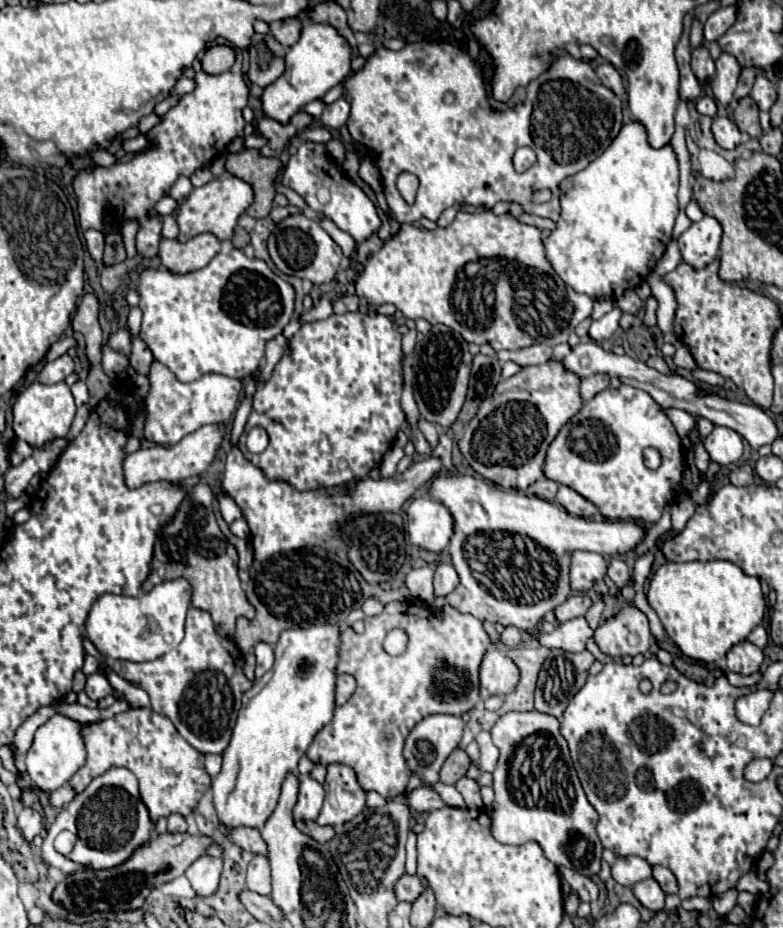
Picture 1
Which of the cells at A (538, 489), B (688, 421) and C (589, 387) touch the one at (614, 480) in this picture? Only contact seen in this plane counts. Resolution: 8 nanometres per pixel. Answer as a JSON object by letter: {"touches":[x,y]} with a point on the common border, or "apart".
{"A":{"touches":[552,479]},"B":{"touches":[672,423]},"C":{"touches":[596,394]}}

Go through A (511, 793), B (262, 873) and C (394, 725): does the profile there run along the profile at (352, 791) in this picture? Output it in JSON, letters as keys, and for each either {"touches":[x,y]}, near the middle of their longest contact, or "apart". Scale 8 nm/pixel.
{"A":"apart","B":"apart","C":{"touches":[354,773]}}

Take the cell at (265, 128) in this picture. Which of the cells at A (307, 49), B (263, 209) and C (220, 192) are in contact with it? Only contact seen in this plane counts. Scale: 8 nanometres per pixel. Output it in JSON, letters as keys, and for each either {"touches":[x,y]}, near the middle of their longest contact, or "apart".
{"A":{"touches":[277,119]},"B":{"touches":[272,157]},"C":"apart"}

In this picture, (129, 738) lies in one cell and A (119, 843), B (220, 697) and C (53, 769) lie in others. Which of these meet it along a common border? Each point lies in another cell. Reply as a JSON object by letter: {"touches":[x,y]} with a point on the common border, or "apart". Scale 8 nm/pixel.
{"A":{"touches":[137,784]},"B":{"touches":[178,730]},"C":{"touches":[85,753]}}

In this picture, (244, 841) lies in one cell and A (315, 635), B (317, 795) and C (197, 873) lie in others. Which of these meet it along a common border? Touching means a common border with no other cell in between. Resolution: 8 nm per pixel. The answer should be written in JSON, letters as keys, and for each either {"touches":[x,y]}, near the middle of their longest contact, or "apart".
{"A":{"touches":[244,826]},"B":"apart","C":"apart"}

